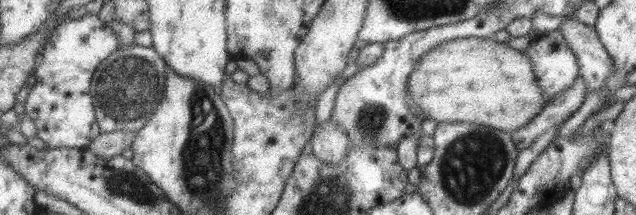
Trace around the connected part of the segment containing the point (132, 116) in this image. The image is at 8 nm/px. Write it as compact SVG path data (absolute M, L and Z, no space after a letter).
M120 46L105 60L101 60L93 71L89 90L100 132L139 130L151 116L159 99L163 97L162 85L165 78L165 61L152 46Z

